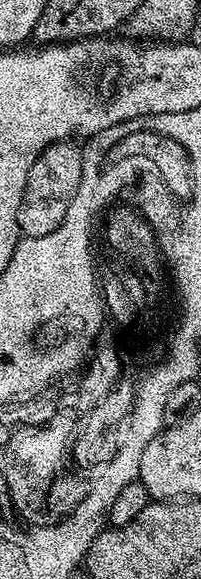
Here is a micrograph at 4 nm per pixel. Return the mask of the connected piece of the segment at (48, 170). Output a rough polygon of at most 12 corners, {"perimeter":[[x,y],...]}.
{"perimeter":[[58,142],[29,168],[19,233],[49,236],[83,179],[83,152]]}

